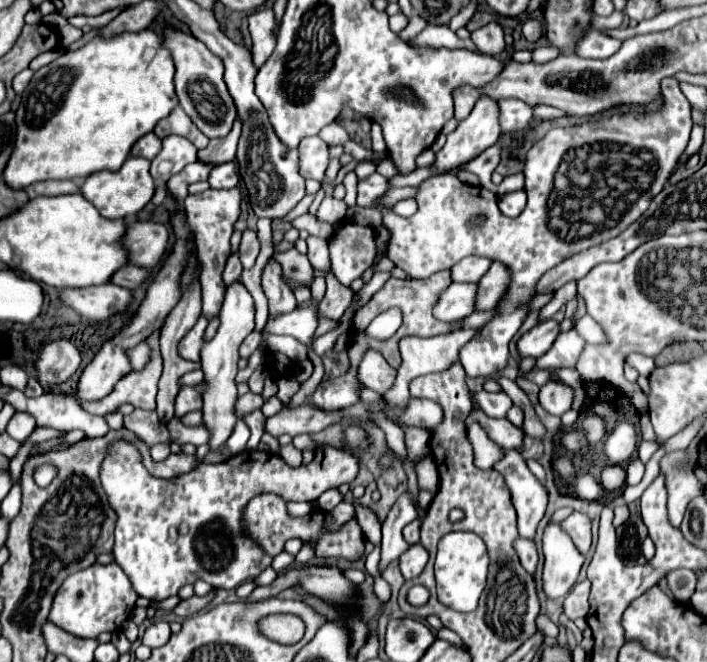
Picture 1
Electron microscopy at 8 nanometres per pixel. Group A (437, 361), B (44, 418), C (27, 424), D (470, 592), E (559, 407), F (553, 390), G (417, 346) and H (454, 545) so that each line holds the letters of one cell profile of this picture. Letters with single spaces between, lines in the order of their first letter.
A G
B
C
D H
E F

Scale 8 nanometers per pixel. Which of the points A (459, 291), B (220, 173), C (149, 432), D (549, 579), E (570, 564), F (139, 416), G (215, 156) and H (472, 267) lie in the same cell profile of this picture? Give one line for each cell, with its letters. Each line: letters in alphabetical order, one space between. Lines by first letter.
A
B
C F
D E
G
H

